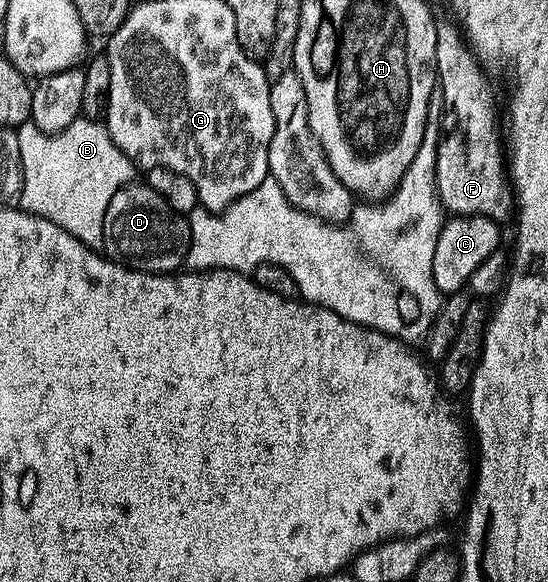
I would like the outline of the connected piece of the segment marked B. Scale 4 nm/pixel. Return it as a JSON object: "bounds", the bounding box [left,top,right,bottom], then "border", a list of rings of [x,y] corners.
{"bounds":[16,116,136,247],"border":[[[85,116],[78,117],[58,134],[45,134],[35,122],[31,121],[17,127],[16,133],[22,161],[21,209],[38,218],[52,220],[52,224],[64,228],[64,232],[76,236],[76,240],[80,240],[85,246],[101,247],[104,216],[108,212],[108,204],[112,204],[112,196],[116,196],[116,192],[120,192],[122,186],[131,185],[135,181],[136,163],[114,143],[101,121]]]}

